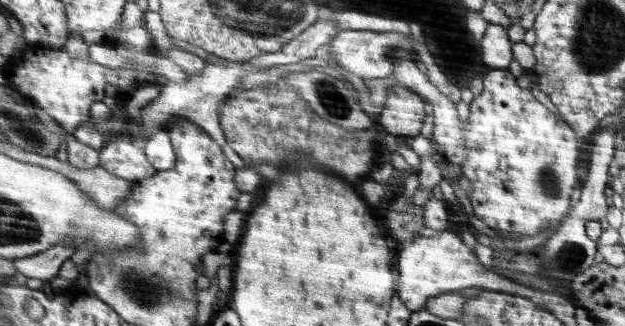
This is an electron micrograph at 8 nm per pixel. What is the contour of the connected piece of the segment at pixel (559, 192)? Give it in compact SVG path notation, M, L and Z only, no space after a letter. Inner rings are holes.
M508 69L491 70L482 76L483 93L469 104L470 115L466 121L470 125L469 129L465 129L465 157L466 161L461 165L462 173L469 179L472 185L472 191L469 195L474 215L483 223L486 223L494 231L513 232L515 237L530 237L537 235L539 232L545 232L551 225L555 225L555 221L559 223L559 219L564 219L567 214L567 205L569 205L569 193L575 189L577 183L577 139L575 132L570 125L565 125L559 116L555 117L551 111L547 111L539 101L533 99L533 95L529 93L529 86L521 89L515 83L515 76L511 75Z

